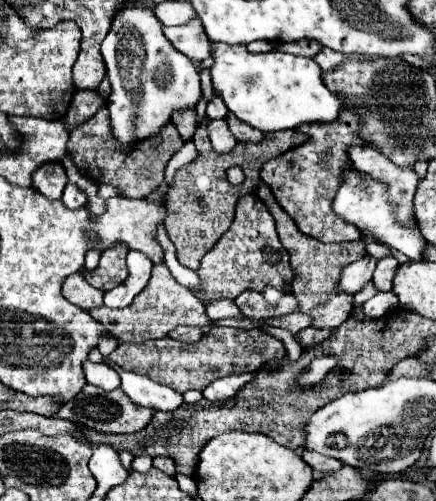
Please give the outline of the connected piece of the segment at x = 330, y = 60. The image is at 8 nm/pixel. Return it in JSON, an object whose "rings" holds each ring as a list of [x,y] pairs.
{"rings":[[[321,48],[321,50],[313,56],[313,60],[315,60],[323,70],[331,70],[331,66],[335,68],[337,64],[343,62],[343,58],[347,58],[347,56],[345,56],[345,54],[339,54],[339,52],[333,52],[333,50],[327,50],[327,48]]]}

